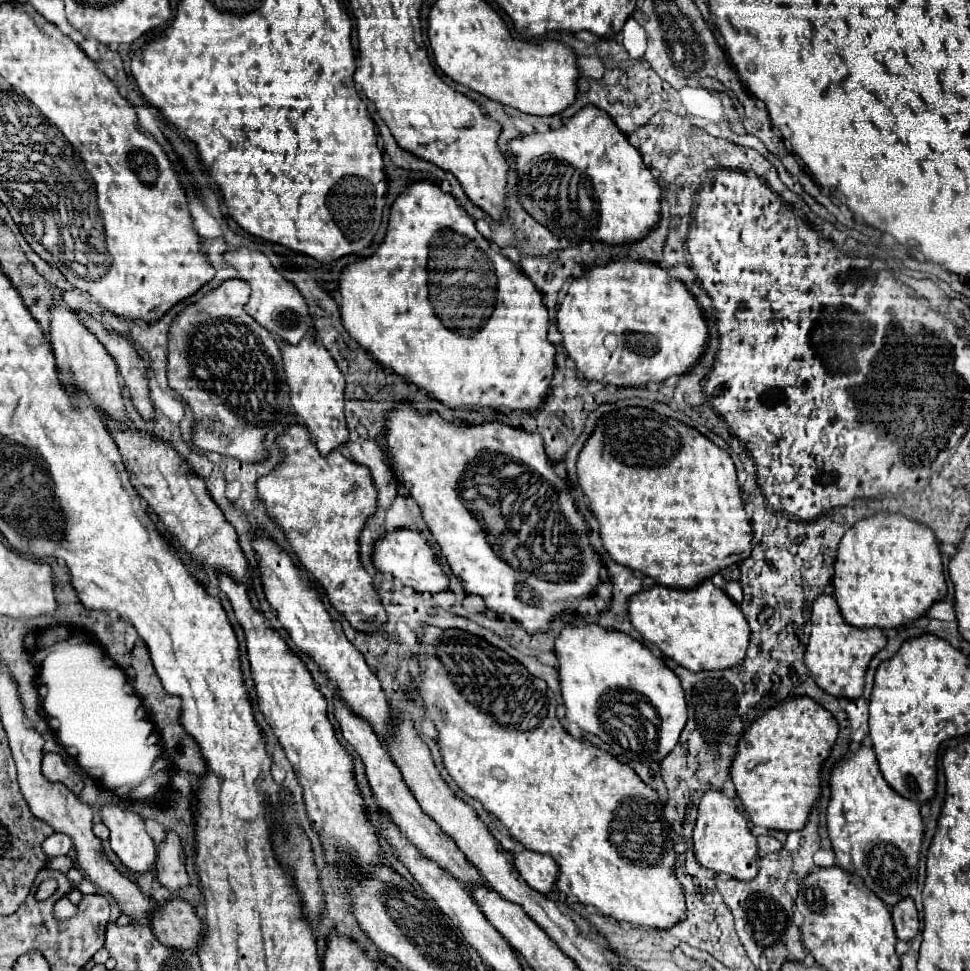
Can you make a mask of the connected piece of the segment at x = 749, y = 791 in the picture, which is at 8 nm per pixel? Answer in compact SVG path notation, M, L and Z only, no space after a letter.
M797 696L797 698L781 702L777 708L769 708L761 718L757 718L749 726L749 730L742 735L745 748L739 746L737 756L733 760L731 780L753 824L771 828L771 830L787 830L787 832L805 828L809 810L813 808L813 804L817 802L821 794L819 772L837 740L837 732L839 732L839 724L833 718L833 714L807 696L805 698Z

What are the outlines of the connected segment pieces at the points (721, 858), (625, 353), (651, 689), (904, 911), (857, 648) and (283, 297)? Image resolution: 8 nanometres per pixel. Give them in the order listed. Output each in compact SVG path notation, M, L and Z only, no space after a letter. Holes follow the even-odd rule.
M709 790L703 794L693 830L693 844L695 856L705 868L725 872L737 880L753 880L757 876L757 838L751 834L747 818L741 814L735 800L727 798L723 792Z
M609 262L605 266L593 266L587 270L585 276L581 278L573 278L565 300L561 302L559 310L557 310L557 328L563 334L563 346L569 354L569 358L575 362L575 368L587 378L587 380L597 380L601 384L609 384L609 386L643 386L649 382L665 382L671 376L683 376L687 374L703 356L707 342L709 342L709 330L707 330L707 322L703 316L703 310L699 306L699 302L691 296L691 292L685 288L683 282L673 280L663 268L659 266L651 266L651 264L643 264L643 262Z
M589 624L583 628L567 626L561 636L555 640L555 652L559 658L559 680L563 702L567 708L567 720L581 726L581 730L599 736L613 750L621 750L621 754L629 760L637 760L643 764L659 764L679 742L681 730L687 722L687 704L683 698L683 688L675 672L665 666L661 658L657 658L649 648L641 642L633 640L623 632L609 632L601 626ZM603 716L611 716L617 722L617 728L607 728Z
M911 898L899 902L897 906L891 908L891 916L893 916L897 938L903 942L911 942L919 932L919 916L917 916L915 902Z
M821 594L813 602L813 614L811 614L811 638L805 652L805 664L811 670L813 680L821 690L835 698L847 698L857 700L863 694L865 686L865 672L873 656L883 650L887 644L885 634L879 628L867 628L859 630L849 626L835 602L833 596Z
M239 248L233 252L225 254L225 260L239 270L239 276L249 282L251 286L251 300L245 306L245 312L249 316L253 316L261 326L265 326L277 340L287 342L287 344L299 344L299 340L303 336L311 336L317 338L317 332L313 328L313 320L309 318L309 310L307 310L307 302L301 296L301 292L287 282L279 272L273 270L269 258L261 252L249 250L249 248Z

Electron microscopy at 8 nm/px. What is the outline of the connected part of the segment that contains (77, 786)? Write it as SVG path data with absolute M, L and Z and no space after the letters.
M45 754L43 756L43 774L53 782L65 784L73 794L79 794L83 790L81 776L75 770L71 770L59 754Z

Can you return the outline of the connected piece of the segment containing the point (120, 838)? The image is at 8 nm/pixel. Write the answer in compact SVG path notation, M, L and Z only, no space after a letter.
M113 802L103 804L99 814L103 824L111 830L109 842L119 860L135 874L153 870L157 848L145 830L143 818Z

